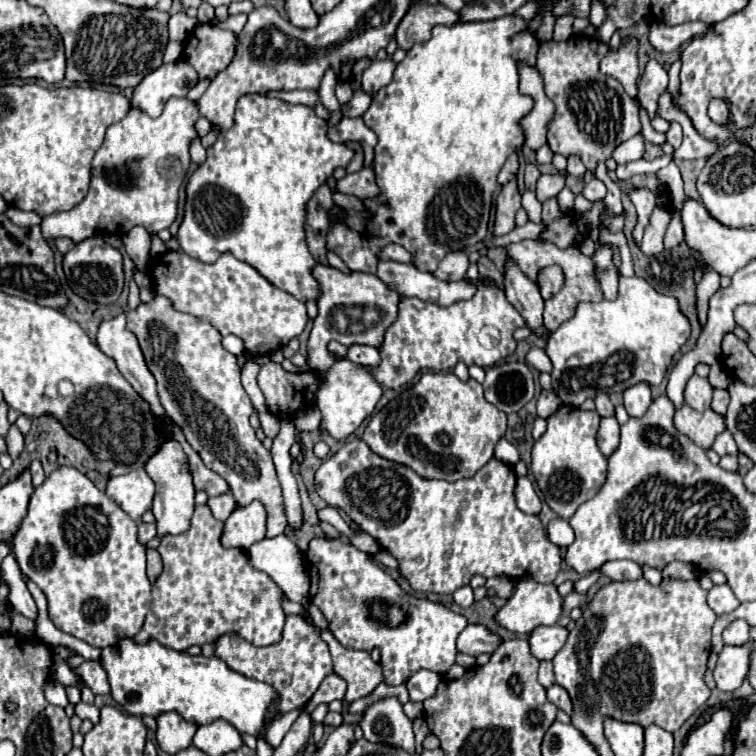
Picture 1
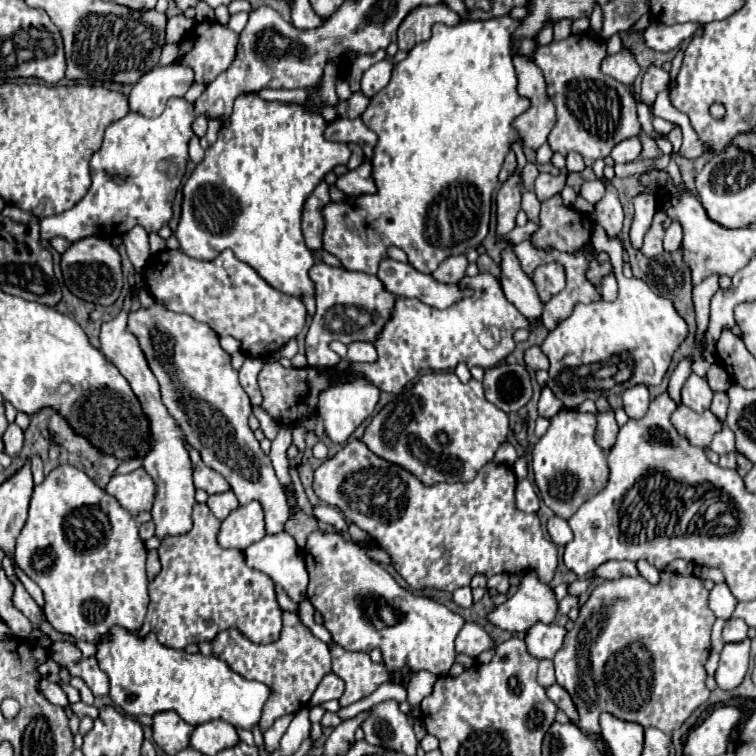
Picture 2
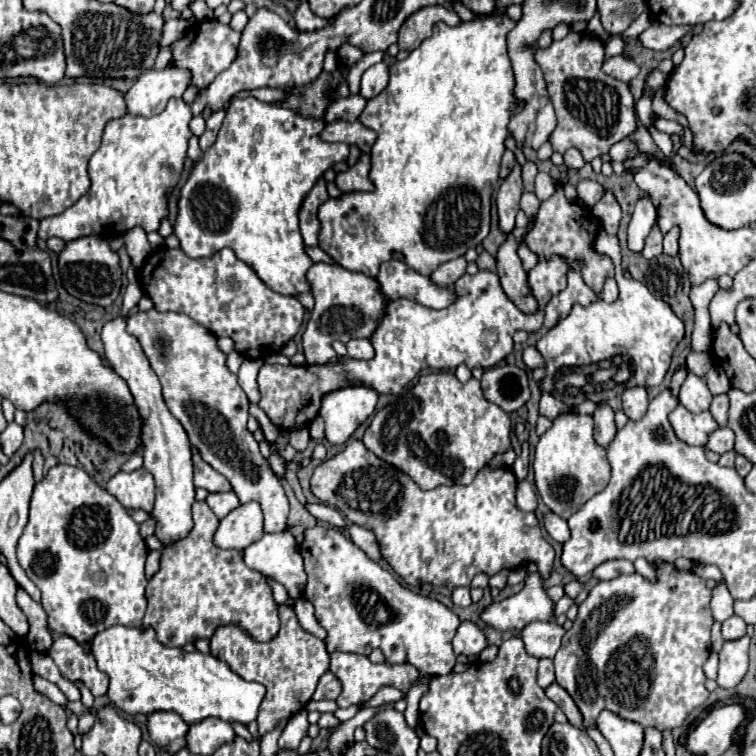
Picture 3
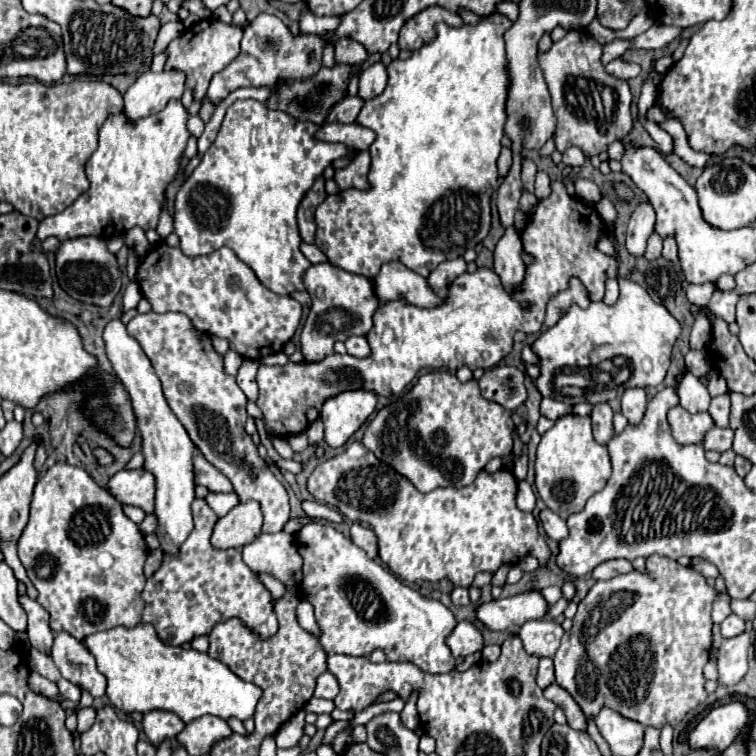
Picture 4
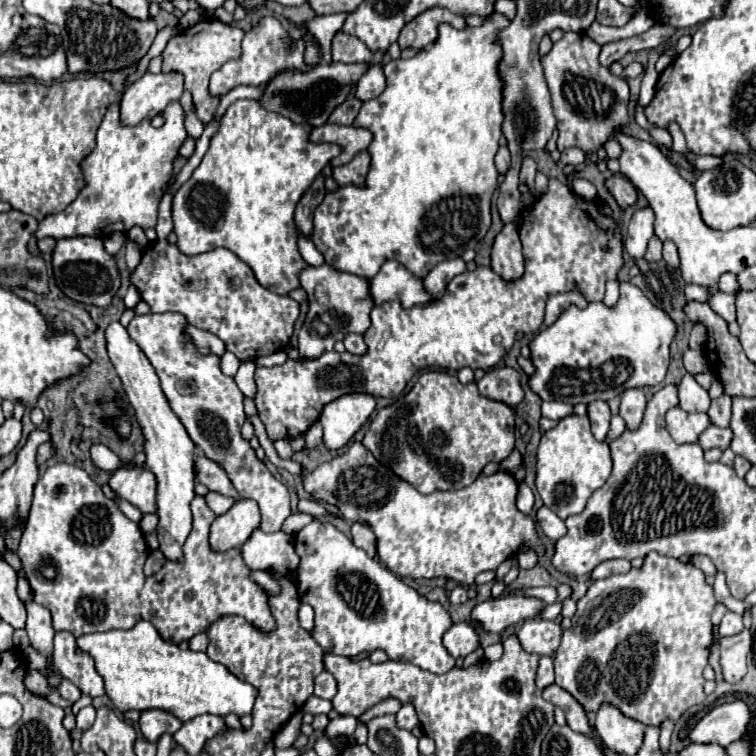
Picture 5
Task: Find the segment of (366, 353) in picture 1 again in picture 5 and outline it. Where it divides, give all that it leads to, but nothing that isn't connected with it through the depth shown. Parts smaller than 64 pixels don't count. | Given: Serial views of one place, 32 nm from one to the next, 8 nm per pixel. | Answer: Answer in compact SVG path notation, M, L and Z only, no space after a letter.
M348 334L344 338L344 346L346 346L346 350L350 354L356 354L356 356L362 356L362 354L368 352L368 346L366 346L366 342L364 342L364 338L360 334Z

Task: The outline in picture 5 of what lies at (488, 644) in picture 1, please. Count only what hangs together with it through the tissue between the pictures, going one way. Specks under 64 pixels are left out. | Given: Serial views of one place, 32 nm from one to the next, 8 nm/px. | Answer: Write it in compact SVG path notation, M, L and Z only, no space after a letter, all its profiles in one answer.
M460 622L444 634L444 646L454 658L464 658L480 646L480 636L470 622Z

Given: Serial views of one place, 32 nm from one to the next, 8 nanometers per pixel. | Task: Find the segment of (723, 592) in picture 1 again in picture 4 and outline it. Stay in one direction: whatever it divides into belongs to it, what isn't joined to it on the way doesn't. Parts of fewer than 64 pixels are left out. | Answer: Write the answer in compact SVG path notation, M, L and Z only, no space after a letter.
M726 592L724 594L716 594L716 598L712 602L712 620L716 624L720 624L730 614L732 614L732 610L730 610L730 596Z

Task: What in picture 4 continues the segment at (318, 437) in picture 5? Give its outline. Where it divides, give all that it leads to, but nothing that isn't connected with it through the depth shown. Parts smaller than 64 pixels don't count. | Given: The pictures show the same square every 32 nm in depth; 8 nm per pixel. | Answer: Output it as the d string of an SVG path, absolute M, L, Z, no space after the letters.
M318 418L308 426L308 440L310 444L318 444L322 442L322 438L324 438L324 426L322 426L322 420Z

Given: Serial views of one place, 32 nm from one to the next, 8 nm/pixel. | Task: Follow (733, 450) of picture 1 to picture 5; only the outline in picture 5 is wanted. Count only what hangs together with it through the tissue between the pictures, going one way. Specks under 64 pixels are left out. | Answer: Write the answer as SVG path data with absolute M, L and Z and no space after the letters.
M710 426L706 432L702 432L698 444L700 444L704 450L710 450L710 448L726 450L726 448L730 446L730 440L732 440L732 430L730 430L730 428Z

